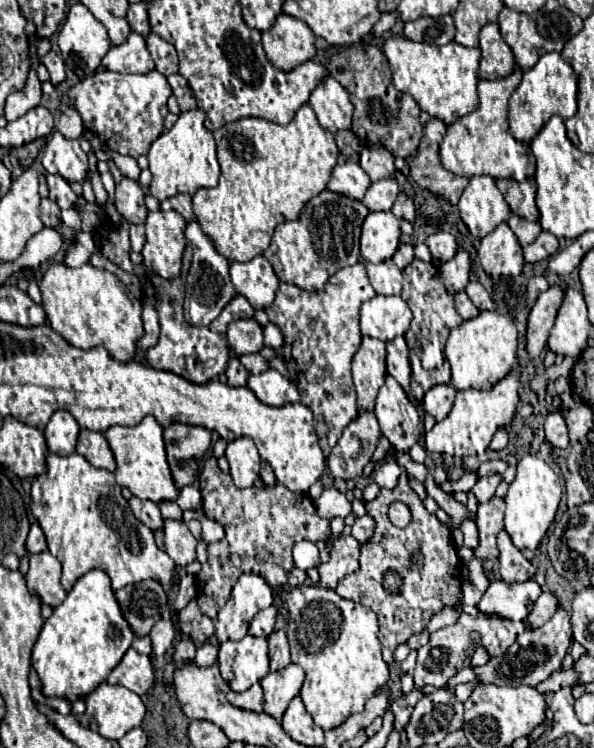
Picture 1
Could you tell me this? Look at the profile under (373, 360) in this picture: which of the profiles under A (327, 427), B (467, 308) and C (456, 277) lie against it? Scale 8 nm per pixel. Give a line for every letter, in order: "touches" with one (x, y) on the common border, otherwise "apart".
A: touches (351, 375)
B: apart
C: apart

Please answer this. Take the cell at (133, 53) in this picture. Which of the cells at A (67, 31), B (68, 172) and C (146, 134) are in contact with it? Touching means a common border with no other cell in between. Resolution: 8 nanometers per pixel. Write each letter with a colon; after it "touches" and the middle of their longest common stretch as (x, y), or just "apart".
A: touches (104, 55)
B: apart
C: touches (125, 73)

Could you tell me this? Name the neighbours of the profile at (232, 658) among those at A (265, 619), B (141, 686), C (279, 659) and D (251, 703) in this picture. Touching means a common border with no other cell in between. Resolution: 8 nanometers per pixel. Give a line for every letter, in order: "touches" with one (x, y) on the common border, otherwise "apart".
A: touches (257, 636)
B: apart
C: touches (267, 654)
D: touches (243, 691)

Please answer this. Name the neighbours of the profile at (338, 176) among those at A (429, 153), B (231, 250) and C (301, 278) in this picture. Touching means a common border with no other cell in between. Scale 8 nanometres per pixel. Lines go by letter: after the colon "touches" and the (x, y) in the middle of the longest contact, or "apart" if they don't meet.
A: apart
B: touches (330, 175)
C: touches (343, 194)

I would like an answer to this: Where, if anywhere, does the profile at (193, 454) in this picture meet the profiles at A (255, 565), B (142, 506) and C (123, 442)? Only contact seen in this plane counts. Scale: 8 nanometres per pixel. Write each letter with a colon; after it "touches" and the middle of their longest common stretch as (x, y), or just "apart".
A: touches (200, 468)
B: apart
C: touches (167, 462)

